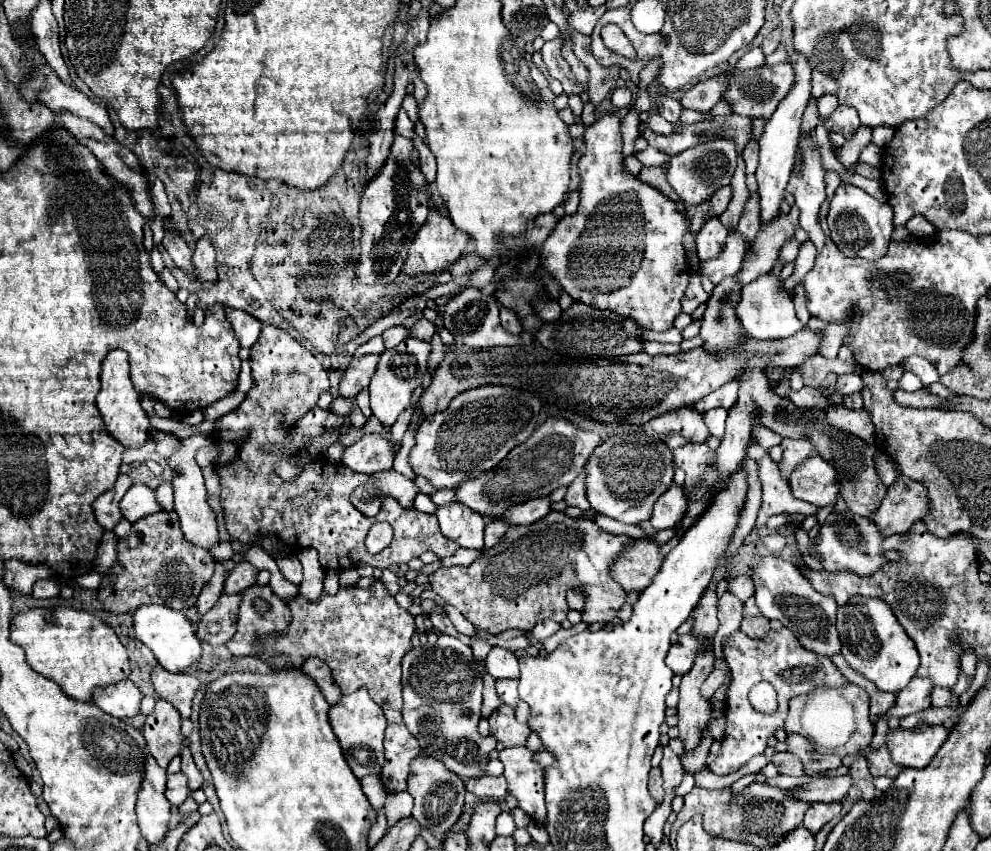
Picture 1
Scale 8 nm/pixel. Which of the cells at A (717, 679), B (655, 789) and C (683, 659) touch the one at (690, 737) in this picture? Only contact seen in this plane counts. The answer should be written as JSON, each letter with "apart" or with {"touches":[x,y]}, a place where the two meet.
{"A":{"touches":[705,680]},"B":"apart","C":{"touches":[694,661]}}

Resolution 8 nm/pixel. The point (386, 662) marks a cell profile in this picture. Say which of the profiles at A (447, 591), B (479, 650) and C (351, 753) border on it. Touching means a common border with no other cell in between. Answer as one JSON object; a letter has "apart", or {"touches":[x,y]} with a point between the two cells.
{"A":"apart","B":"apart","C":{"touches":[384,716]}}

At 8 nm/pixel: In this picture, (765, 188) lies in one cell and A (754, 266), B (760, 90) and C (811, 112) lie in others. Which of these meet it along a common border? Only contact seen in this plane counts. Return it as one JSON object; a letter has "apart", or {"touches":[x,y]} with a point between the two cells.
{"A":{"touches":[772,220]},"B":{"touches":[788,91]},"C":{"touches":[802,117]}}

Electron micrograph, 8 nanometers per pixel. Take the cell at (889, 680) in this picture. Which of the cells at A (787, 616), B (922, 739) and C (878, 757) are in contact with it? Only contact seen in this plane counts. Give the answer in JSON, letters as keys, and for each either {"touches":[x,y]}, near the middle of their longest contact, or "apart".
{"A":{"touches":[838,630]},"B":"apart","C":"apart"}

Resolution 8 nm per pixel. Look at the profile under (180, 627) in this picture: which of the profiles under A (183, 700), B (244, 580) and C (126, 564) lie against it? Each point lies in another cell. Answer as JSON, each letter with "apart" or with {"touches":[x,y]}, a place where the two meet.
{"A":{"touches":[170,671]},"B":"apart","C":{"touches":[158,604]}}

